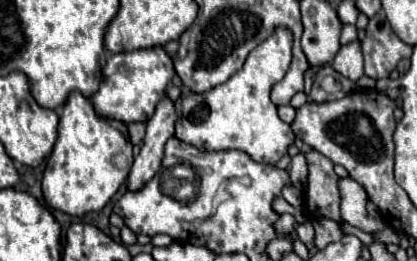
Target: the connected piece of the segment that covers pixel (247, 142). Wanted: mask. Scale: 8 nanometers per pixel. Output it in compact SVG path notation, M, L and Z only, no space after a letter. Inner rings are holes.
M275 28L275 32L253 48L239 72L227 82L211 88L203 94L187 92L177 100L177 126L175 136L199 150L219 152L237 148L247 152L255 162L277 164L287 148L295 142L295 132L291 126L279 120L277 106L269 100L271 88L283 80L291 64L293 36L289 28Z

